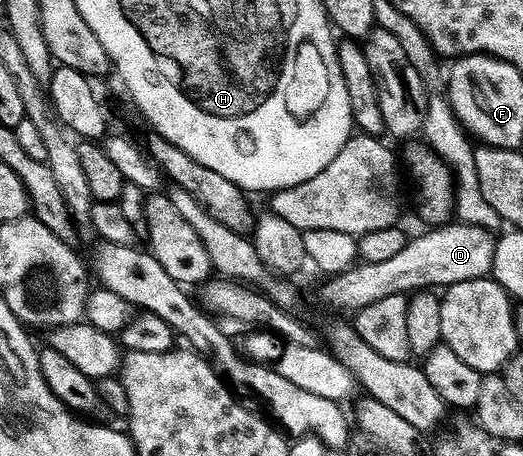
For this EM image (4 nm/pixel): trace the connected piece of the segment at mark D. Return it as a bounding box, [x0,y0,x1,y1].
[319,223,496,309]

